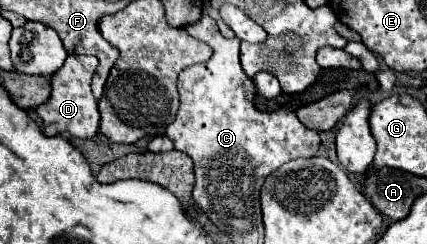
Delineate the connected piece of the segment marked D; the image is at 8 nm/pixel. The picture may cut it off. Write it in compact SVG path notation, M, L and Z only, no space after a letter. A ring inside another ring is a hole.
M70 54L64 62L64 66L52 74L52 94L50 98L36 108L36 114L42 118L44 122L43 133L52 137L62 132L68 132L76 138L92 138L98 132L100 126L100 114L98 114L98 102L92 96L90 90L90 80L92 74L98 68L98 60L96 56L78 56L78 54Z

